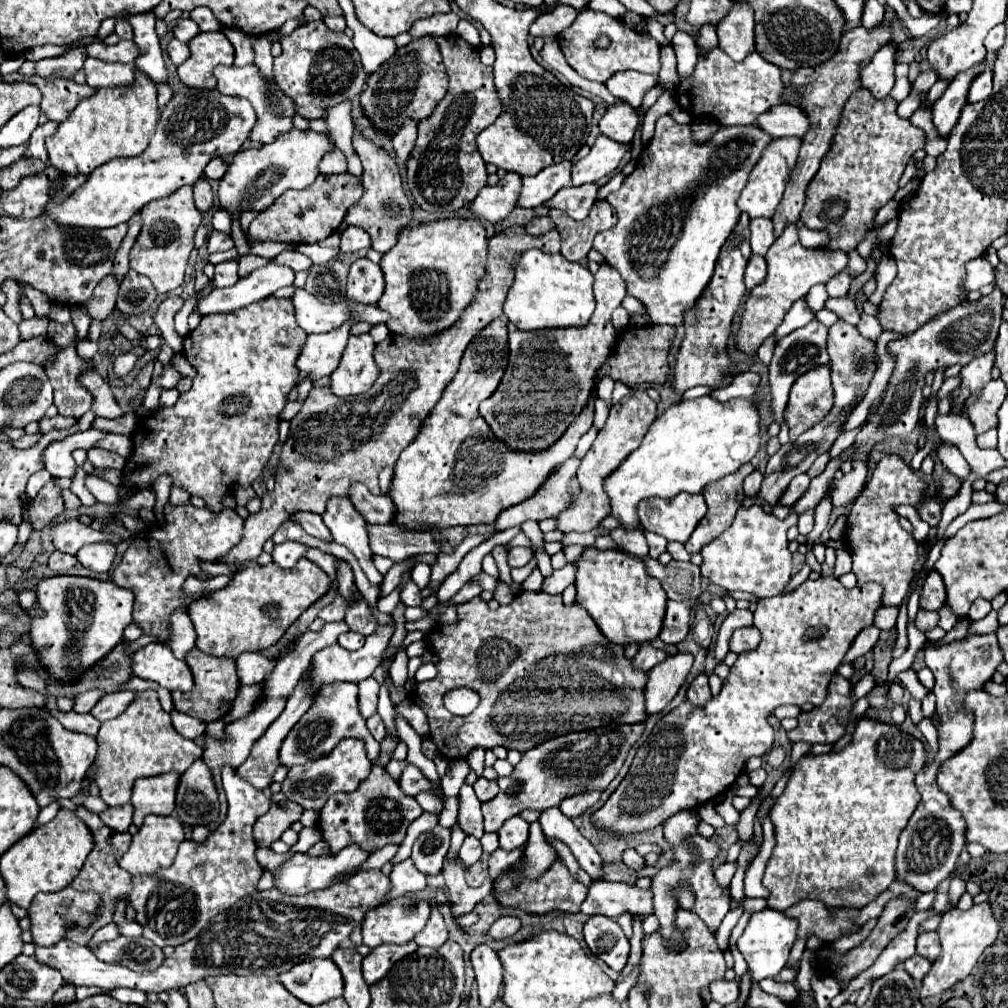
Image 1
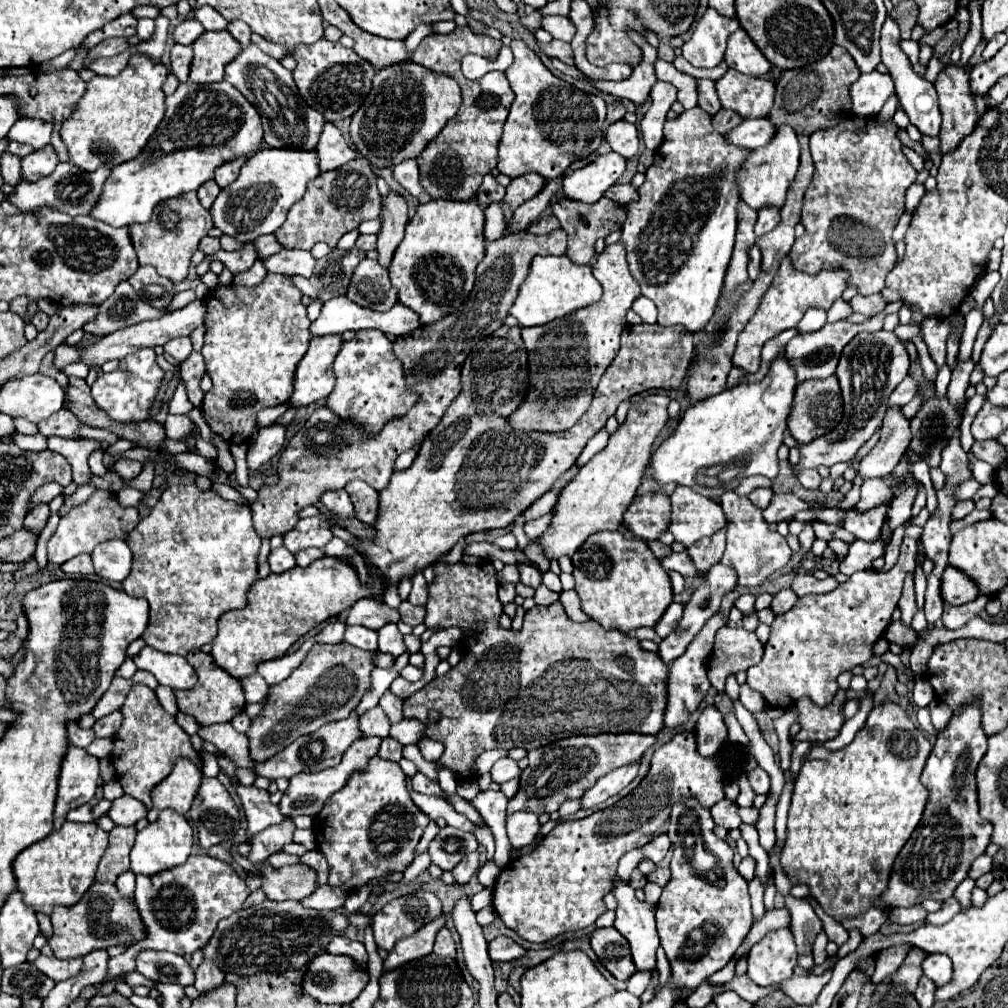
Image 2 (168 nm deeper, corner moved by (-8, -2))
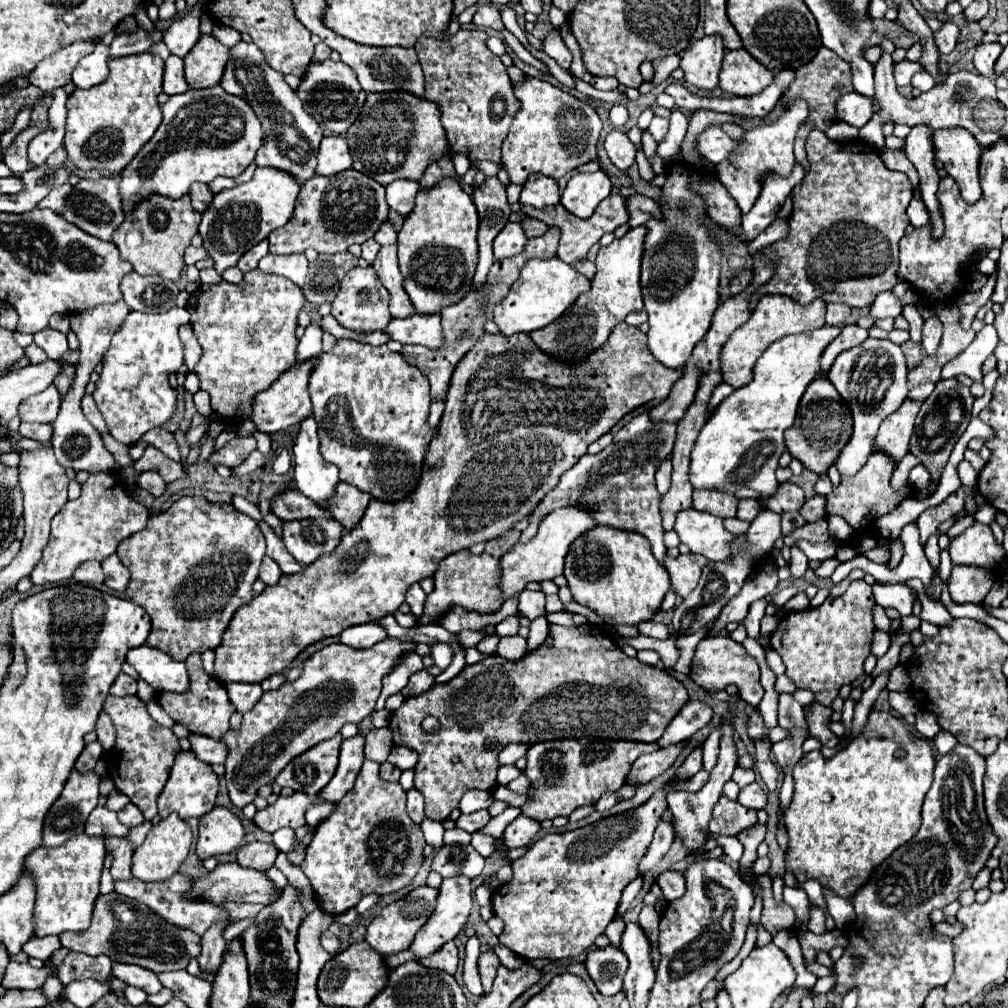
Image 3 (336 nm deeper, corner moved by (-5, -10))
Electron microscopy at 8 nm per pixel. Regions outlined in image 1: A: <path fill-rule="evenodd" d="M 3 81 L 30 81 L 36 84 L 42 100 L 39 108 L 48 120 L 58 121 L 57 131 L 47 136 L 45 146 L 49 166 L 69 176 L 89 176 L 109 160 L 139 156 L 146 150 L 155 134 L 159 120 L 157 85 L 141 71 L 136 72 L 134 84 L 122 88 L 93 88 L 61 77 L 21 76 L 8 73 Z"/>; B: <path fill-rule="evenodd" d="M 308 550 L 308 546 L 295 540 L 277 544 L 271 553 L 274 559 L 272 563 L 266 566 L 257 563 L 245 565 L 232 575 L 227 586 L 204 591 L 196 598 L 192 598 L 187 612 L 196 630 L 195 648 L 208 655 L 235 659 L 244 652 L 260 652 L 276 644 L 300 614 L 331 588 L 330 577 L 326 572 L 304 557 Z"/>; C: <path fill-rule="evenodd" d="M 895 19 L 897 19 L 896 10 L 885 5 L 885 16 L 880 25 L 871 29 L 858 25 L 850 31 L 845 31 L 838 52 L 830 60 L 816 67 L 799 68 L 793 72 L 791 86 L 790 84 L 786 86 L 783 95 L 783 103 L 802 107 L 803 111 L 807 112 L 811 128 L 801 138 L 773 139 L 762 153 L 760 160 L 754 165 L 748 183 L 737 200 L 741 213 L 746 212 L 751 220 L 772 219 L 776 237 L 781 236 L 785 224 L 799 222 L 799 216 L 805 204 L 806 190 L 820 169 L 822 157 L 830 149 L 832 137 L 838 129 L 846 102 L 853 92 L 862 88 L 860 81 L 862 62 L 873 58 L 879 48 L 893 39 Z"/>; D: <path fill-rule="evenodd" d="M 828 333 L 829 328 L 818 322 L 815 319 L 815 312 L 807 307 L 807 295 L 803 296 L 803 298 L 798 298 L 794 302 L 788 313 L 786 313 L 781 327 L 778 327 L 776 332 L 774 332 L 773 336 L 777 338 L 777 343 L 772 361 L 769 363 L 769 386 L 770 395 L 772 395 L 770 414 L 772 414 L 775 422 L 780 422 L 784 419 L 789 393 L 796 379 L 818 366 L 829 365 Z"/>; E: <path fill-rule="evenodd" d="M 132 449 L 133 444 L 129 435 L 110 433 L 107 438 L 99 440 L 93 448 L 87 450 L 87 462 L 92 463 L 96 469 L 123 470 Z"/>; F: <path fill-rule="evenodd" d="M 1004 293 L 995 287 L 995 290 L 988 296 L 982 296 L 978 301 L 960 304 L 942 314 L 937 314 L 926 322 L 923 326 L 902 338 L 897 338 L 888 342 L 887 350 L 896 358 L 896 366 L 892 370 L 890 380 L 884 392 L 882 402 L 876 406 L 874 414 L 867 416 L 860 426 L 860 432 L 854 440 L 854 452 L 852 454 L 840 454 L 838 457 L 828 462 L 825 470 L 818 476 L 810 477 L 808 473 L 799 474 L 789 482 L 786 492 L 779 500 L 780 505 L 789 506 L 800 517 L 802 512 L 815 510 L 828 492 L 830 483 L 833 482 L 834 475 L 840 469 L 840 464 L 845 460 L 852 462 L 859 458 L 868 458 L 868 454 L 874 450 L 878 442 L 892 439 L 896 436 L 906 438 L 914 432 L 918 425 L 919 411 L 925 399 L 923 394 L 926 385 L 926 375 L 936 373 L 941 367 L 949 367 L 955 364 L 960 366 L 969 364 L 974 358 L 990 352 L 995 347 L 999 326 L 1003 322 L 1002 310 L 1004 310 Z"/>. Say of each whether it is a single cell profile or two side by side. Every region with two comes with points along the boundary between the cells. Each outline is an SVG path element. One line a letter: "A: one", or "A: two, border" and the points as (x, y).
A: two, border (96, 88), (92, 95), (82, 99), (71, 110), (68, 117), (59, 123)
B: two, border (303, 557), (292, 567), (288, 568), (281, 567), (273, 562)
C: two, border (801, 138), (797, 159), (786, 181), (782, 197), (775, 207), (772, 218)
D: two, border (814, 319), (795, 329), (777, 339)
E: two, border (94, 447), (99, 446), (110, 449), (126, 459)
F: two, border (811, 477), (805, 491), (790, 506)

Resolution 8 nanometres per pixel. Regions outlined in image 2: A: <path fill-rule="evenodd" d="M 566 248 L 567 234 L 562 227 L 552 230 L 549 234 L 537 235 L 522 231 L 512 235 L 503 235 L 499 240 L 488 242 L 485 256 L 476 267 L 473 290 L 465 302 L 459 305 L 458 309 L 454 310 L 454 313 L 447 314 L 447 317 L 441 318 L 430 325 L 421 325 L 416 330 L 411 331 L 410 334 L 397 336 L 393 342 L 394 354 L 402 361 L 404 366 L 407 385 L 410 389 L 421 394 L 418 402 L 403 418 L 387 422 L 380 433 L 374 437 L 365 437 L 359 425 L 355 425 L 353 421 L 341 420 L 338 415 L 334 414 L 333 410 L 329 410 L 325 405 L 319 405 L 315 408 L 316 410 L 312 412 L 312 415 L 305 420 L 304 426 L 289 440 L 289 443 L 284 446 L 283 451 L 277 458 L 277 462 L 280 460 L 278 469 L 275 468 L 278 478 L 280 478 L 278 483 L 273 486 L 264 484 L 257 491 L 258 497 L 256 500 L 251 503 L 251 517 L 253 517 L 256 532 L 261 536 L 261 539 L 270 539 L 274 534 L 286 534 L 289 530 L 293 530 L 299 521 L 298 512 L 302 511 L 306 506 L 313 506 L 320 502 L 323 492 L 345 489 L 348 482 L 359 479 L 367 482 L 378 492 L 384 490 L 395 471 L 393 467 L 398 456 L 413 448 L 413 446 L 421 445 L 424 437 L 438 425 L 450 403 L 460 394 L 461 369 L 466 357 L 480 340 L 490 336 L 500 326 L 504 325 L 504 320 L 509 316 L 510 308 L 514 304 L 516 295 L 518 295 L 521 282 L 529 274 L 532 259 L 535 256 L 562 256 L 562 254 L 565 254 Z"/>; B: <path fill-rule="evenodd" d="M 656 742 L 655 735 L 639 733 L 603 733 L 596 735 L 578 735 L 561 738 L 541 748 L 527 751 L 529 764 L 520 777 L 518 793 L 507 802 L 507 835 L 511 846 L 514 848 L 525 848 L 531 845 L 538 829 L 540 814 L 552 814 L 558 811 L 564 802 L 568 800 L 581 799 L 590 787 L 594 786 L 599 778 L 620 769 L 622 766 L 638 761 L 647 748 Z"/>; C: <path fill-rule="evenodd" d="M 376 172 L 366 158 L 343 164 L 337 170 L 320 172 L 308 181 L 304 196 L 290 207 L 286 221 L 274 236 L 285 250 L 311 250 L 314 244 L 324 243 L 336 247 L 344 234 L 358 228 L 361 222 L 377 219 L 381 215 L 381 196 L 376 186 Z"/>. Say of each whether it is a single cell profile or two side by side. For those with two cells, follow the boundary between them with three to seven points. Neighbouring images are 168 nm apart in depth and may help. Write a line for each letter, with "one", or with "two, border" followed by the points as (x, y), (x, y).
A: one
B: two, border (507, 815), (519, 810), (530, 811), (538, 815)
C: one

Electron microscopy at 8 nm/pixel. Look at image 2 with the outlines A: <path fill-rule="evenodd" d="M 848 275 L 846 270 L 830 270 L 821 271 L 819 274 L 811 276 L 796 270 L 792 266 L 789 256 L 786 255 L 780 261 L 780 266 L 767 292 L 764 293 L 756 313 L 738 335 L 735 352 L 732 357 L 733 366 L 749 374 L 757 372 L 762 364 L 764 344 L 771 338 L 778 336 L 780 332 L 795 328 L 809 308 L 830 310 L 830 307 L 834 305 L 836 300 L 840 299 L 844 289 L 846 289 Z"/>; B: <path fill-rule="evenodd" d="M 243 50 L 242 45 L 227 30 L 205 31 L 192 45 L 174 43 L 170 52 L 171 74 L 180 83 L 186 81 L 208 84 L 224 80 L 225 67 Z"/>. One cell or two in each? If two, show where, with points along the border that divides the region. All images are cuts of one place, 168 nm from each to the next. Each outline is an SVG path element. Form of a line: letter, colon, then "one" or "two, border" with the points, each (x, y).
A: one
B: two, border (192, 45), (192, 59), (188, 72), (189, 80)

